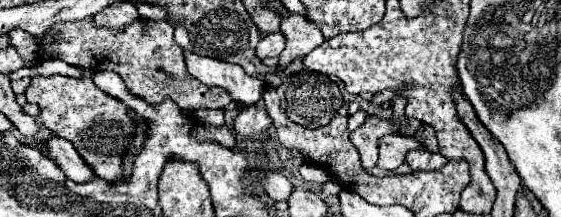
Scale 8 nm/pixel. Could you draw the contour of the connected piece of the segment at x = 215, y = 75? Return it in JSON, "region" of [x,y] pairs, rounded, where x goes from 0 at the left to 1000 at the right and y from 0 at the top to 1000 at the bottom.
{"region":[[[307,97],[307,115],[310,115],[310,180],[332,244],[332,300],[342,355],[349,355],[367,392],[389,392],[406,410],[414,429],[414,456],[431,484],[453,484],[467,456],[467,419],[474,401],[467,364],[446,355],[431,309],[421,309],[417,290],[349,253],[342,235],[346,217],[339,198],[328,106]]]}

